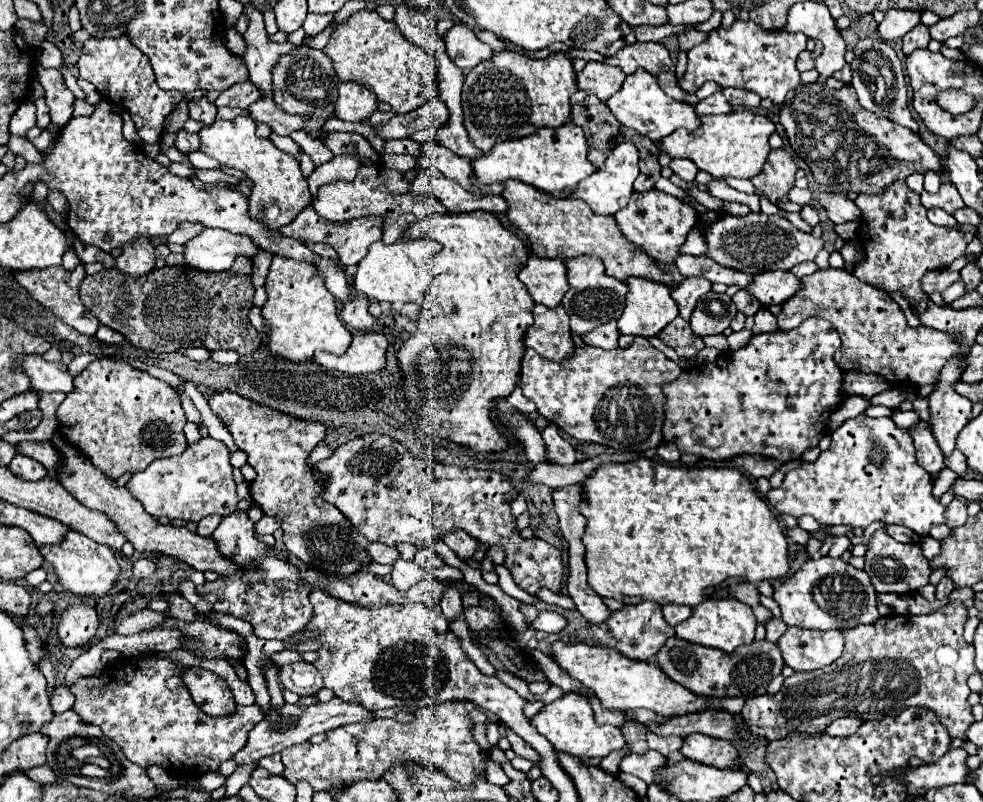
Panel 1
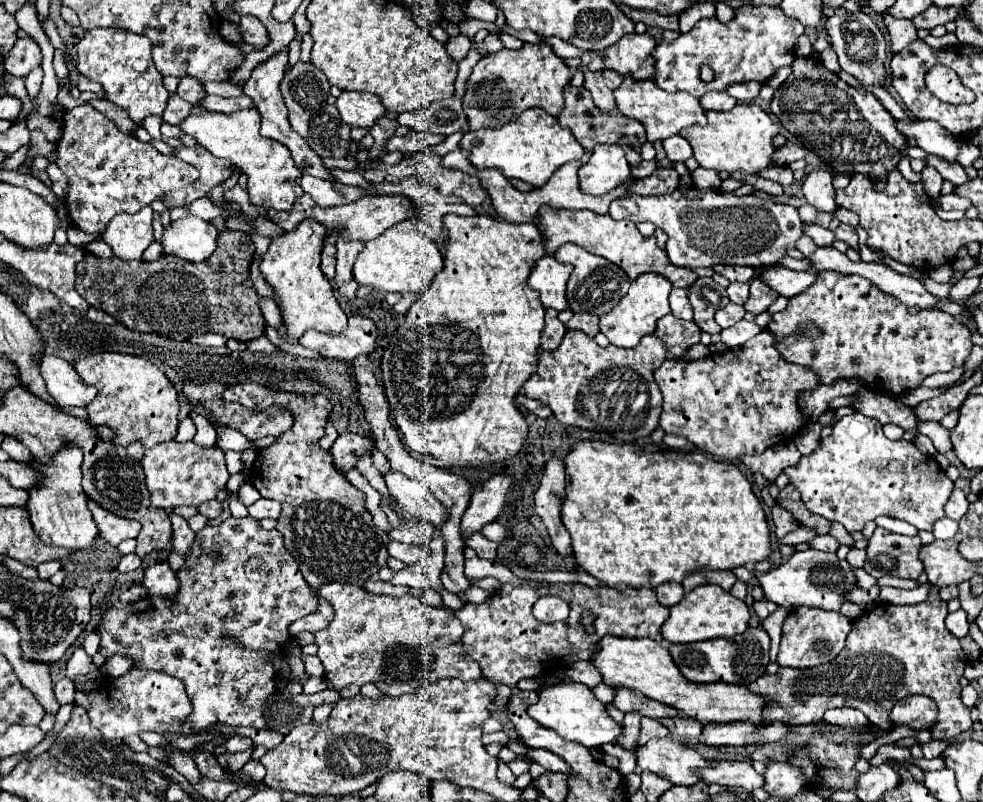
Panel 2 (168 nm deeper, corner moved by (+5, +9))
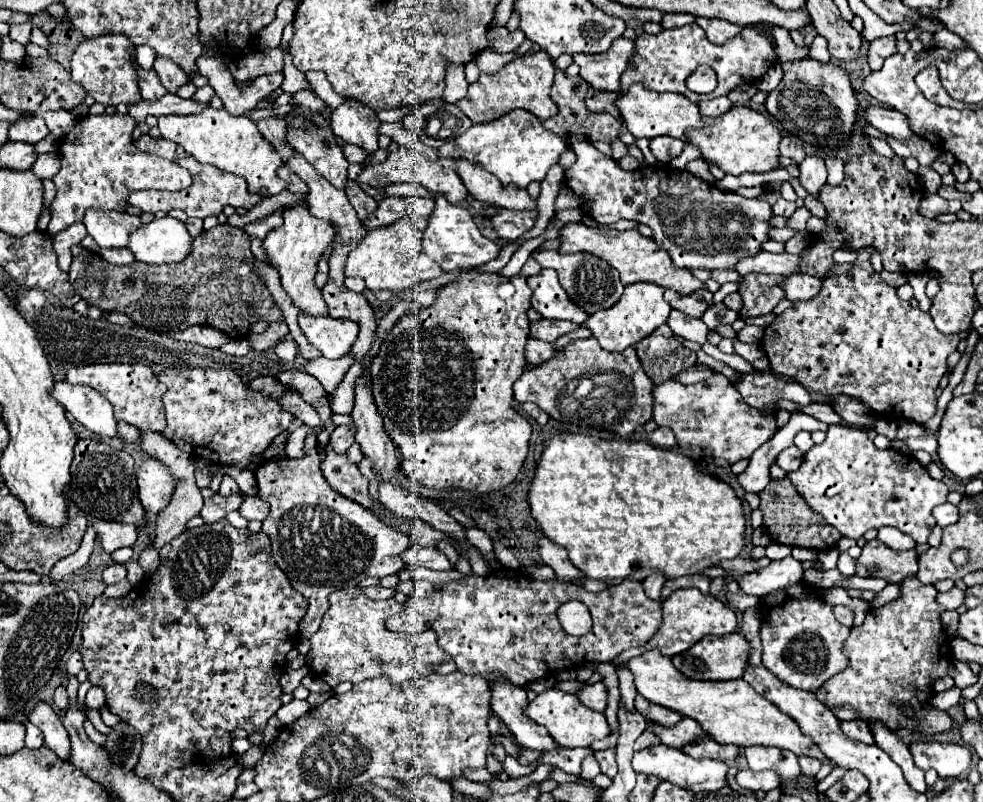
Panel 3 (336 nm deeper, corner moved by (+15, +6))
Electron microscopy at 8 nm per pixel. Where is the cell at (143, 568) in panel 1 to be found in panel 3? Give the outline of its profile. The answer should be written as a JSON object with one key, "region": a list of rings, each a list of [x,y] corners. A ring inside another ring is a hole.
{"region":[[[110,564],[104,570],[104,582],[106,584],[116,584],[116,582],[120,582],[124,578],[126,578],[126,568],[122,564]]]}

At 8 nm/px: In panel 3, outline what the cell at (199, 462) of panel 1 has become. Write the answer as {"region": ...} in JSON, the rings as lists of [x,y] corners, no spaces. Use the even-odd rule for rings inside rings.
{"region":[[[148,456],[136,472],[138,476],[138,498],[148,514],[158,514],[170,504],[178,480],[158,460]]]}

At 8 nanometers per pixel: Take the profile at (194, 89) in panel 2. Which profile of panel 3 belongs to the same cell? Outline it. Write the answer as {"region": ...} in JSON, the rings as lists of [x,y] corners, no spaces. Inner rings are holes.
{"region":[[[156,58],[154,70],[156,70],[156,74],[160,76],[162,86],[164,86],[168,92],[172,92],[172,94],[176,94],[178,88],[188,82],[188,74],[184,74],[184,70],[180,70],[180,66],[176,66],[176,64],[174,64],[172,60],[168,60],[168,58]]]}

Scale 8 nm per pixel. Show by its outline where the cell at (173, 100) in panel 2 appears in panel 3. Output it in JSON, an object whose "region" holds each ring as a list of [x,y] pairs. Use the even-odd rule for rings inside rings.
{"region":[[[138,68],[138,74],[140,74],[140,92],[142,92],[142,98],[144,98],[144,100],[156,102],[156,100],[160,100],[160,98],[166,94],[166,90],[164,90],[164,86],[160,84],[158,74],[156,74],[154,70],[146,72],[146,70]]]}

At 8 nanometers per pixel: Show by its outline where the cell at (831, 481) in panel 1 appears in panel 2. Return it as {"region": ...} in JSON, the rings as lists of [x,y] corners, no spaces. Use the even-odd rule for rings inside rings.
{"region":[[[860,413],[842,417],[832,429],[834,433],[822,439],[814,453],[802,457],[796,467],[788,467],[784,471],[790,477],[790,483],[796,485],[802,493],[806,509],[810,513],[826,517],[828,521],[842,523],[848,531],[862,531],[866,521],[874,521],[880,515],[908,521],[920,531],[932,531],[934,521],[944,517],[944,505],[954,491],[954,483],[940,469],[934,455],[920,453],[910,441],[886,439],[882,425],[874,419],[866,419]]]}

